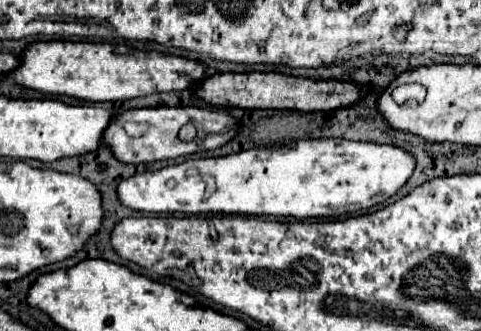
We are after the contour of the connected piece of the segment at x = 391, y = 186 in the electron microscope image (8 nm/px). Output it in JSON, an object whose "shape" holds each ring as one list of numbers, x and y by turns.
{"shape":[[303,139,285,147,189,159,181,165,133,175,117,185,117,197,125,207,145,213,335,217,385,203,405,185,413,169,415,161,411,161,411,155,391,145]]}

